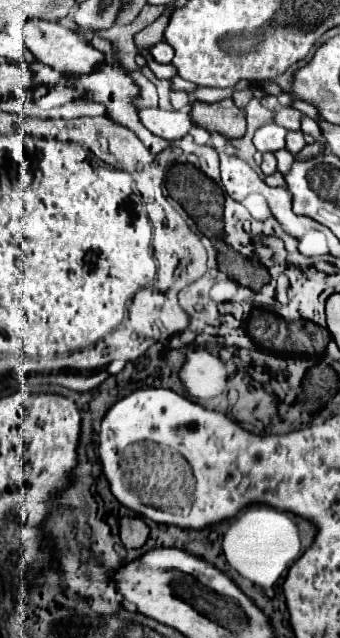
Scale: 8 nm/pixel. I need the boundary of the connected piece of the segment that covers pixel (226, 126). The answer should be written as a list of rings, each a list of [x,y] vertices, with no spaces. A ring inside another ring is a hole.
[[[233,98],[221,102],[193,102],[193,122],[209,132],[219,132],[225,138],[241,138],[245,134],[245,112],[235,106]]]

